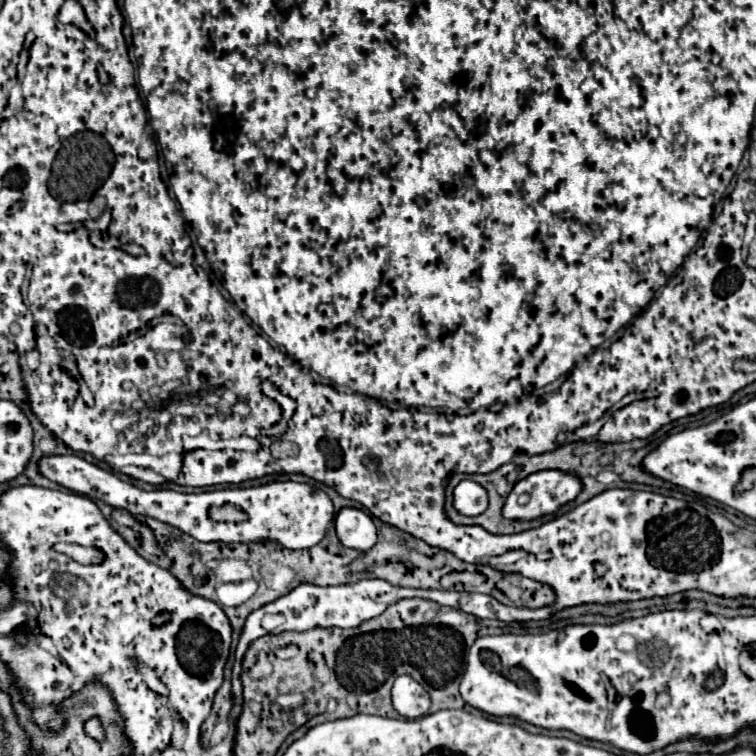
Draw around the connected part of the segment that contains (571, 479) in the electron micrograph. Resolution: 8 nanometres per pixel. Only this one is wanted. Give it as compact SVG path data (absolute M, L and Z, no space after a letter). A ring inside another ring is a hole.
M538 471L530 477L516 483L508 501L502 509L502 515L508 519L538 519L542 515L558 511L564 503L576 499L582 491L582 483L578 477L568 475L564 471ZM528 495L528 503L520 505L518 497Z

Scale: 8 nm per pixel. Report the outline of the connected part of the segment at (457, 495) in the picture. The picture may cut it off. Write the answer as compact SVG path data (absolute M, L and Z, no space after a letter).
M460 481L454 489L454 509L460 515L474 517L482 515L488 507L488 493L486 489L474 481Z

